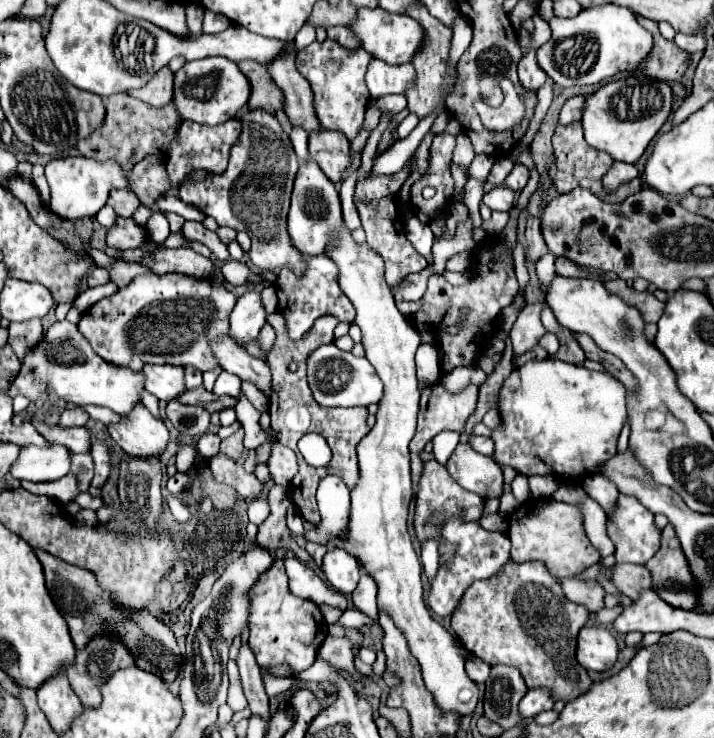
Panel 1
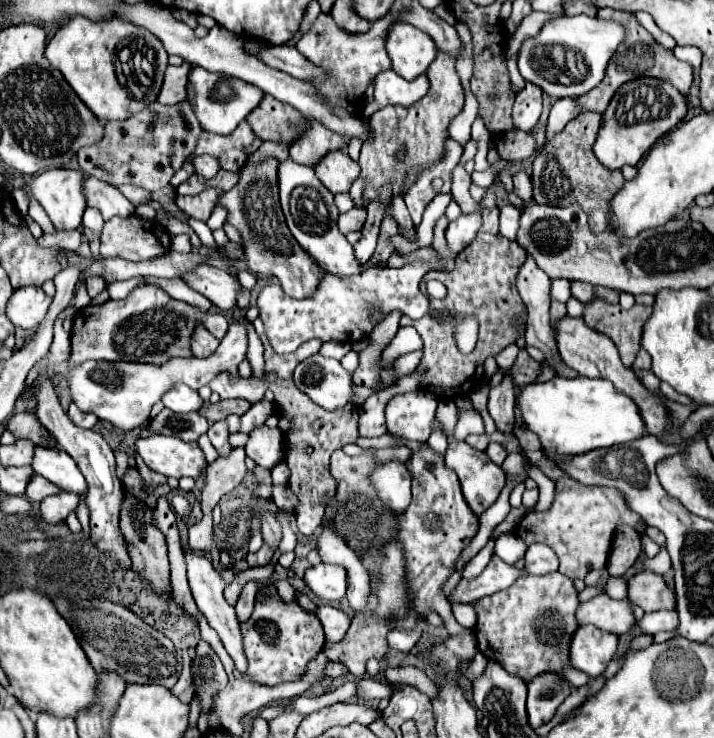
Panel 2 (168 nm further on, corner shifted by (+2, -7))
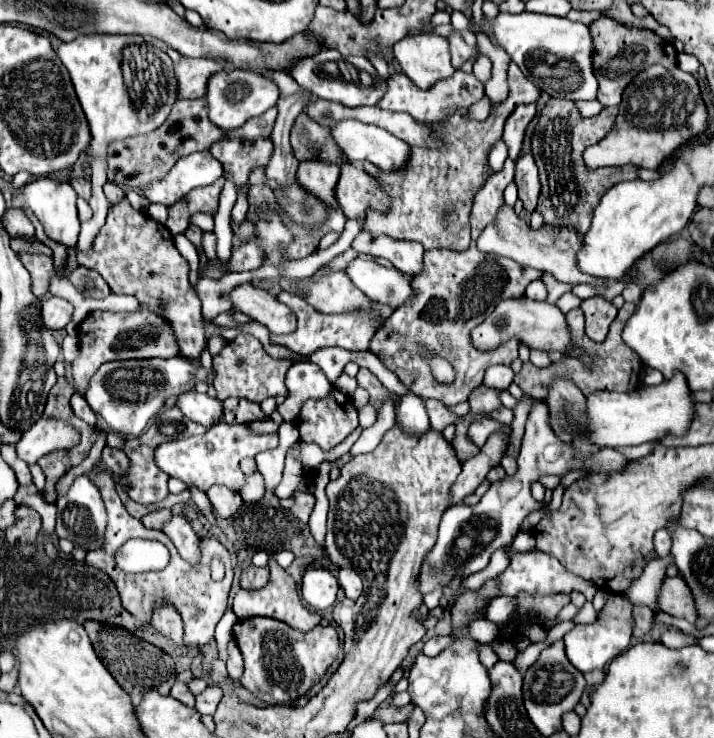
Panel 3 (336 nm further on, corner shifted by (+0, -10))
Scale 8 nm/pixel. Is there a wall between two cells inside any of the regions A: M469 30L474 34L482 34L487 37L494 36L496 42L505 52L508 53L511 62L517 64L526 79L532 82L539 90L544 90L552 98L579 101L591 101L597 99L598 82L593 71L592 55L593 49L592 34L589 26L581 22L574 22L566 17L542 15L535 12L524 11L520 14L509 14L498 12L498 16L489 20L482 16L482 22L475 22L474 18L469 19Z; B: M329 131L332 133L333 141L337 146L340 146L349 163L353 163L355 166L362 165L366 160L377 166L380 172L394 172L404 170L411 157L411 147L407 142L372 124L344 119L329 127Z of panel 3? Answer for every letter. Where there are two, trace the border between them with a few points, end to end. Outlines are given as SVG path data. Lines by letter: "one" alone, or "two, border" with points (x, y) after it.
A: one
B: one

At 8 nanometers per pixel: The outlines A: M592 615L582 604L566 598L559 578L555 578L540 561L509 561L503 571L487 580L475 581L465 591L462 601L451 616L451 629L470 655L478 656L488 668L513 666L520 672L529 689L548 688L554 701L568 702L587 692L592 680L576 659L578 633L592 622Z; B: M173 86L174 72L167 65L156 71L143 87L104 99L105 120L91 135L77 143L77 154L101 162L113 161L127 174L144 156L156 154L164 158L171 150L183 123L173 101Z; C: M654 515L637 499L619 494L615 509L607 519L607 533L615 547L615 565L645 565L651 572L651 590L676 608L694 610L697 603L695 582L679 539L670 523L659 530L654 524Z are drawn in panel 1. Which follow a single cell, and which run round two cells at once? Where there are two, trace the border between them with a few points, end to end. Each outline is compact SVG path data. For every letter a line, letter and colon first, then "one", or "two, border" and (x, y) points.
A: one
B: two, border (126, 93), (156, 107), (163, 106), (172, 101)
C: two, border (661, 530), (659, 547), (654, 555), (644, 564)

